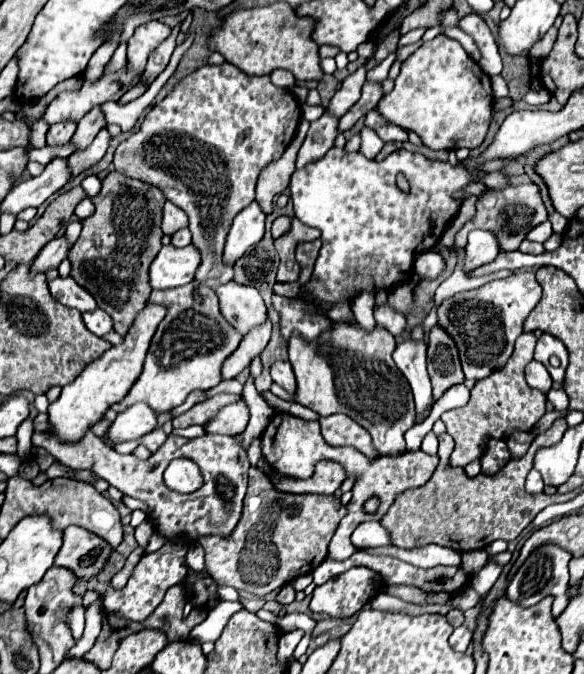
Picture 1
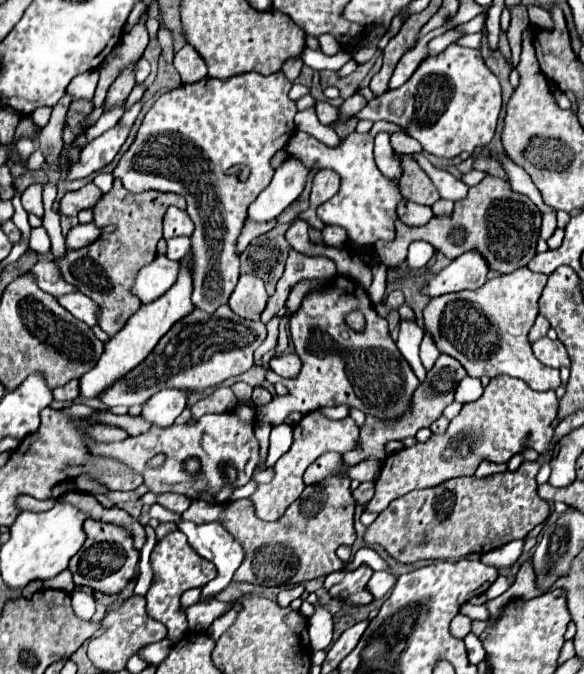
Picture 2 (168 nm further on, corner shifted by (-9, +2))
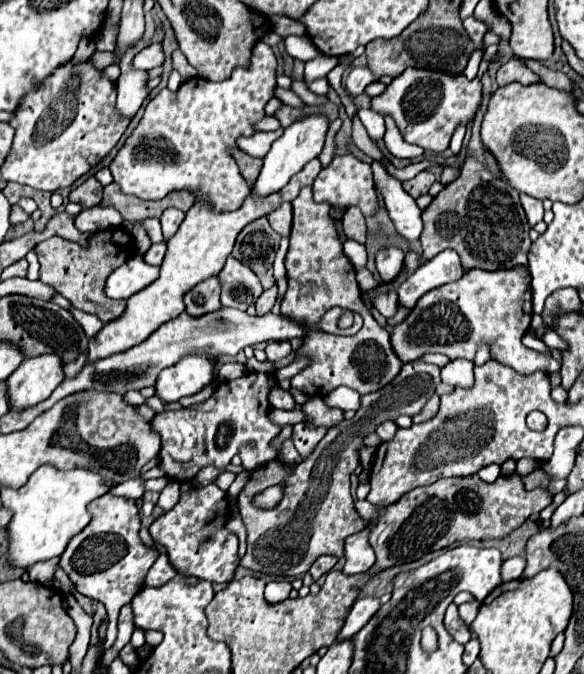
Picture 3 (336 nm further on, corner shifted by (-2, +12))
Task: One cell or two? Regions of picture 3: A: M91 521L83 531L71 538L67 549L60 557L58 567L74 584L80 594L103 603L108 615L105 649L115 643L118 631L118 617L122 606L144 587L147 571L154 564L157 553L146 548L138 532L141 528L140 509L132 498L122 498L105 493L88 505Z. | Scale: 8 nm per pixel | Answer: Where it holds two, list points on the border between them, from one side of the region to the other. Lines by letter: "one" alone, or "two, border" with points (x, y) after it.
A: one

